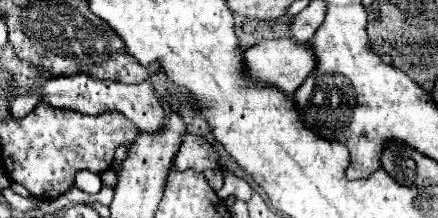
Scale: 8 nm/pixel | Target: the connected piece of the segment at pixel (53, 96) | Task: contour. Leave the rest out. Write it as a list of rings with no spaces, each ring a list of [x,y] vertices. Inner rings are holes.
[[[77,73],[77,75],[69,75],[69,77],[55,77],[43,85],[35,85],[35,89],[43,91],[41,101],[45,101],[49,105],[73,109],[73,111],[79,111],[85,115],[101,115],[107,111],[119,111],[127,119],[131,119],[139,127],[139,131],[155,133],[165,121],[165,111],[163,111],[159,99],[155,97],[153,85],[149,81],[125,85],[125,83],[101,81],[101,79],[93,79],[85,73]]]

